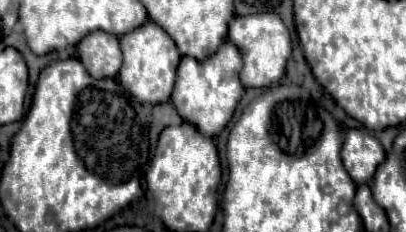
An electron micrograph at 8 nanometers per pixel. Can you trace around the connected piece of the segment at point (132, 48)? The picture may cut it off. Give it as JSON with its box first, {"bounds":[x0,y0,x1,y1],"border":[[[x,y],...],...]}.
{"bounds":[119,21,181,103],"border":[[[153,21],[141,25],[139,29],[125,33],[121,37],[123,51],[123,67],[119,71],[119,83],[141,103],[167,103],[175,85],[177,65],[181,61],[181,53],[177,51],[175,41]]]}

